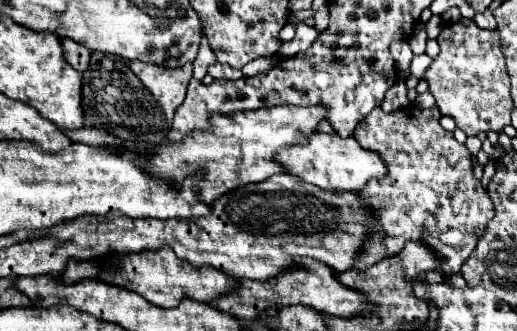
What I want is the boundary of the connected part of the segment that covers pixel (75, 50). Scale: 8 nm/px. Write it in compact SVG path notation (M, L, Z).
M62 38L60 40L62 44L62 50L64 50L64 58L66 62L76 68L78 72L84 72L88 62L90 62L90 50L78 42L74 42L72 38Z

